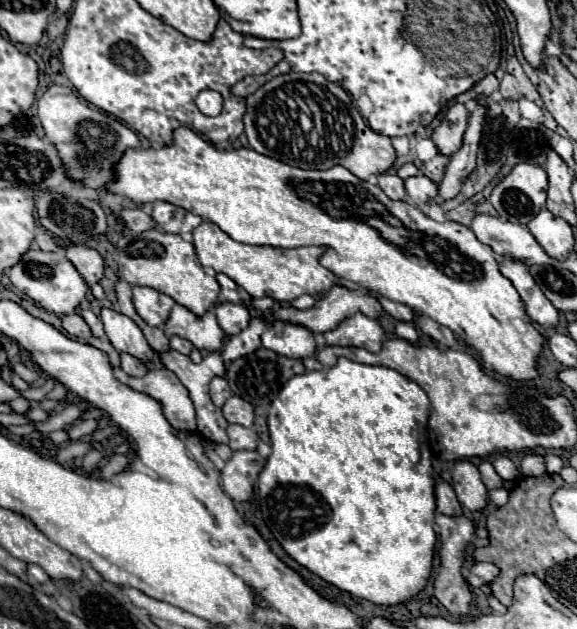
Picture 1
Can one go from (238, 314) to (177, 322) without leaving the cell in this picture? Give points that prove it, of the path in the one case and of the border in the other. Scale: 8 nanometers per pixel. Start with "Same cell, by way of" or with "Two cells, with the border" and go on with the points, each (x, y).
Two cells, with the border (213, 309), (215, 311), (216, 317), (218, 318), (218, 323), (220, 324), (220, 327), (222, 327), (222, 329), (225, 331), (226, 337)

